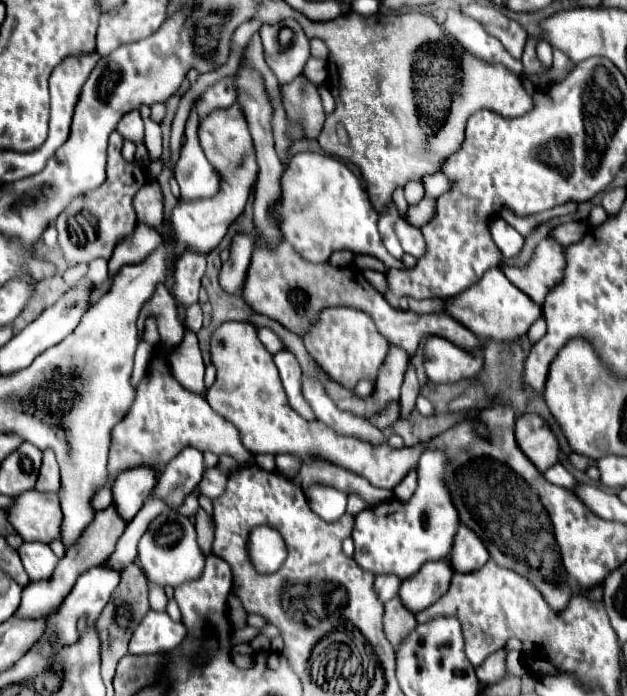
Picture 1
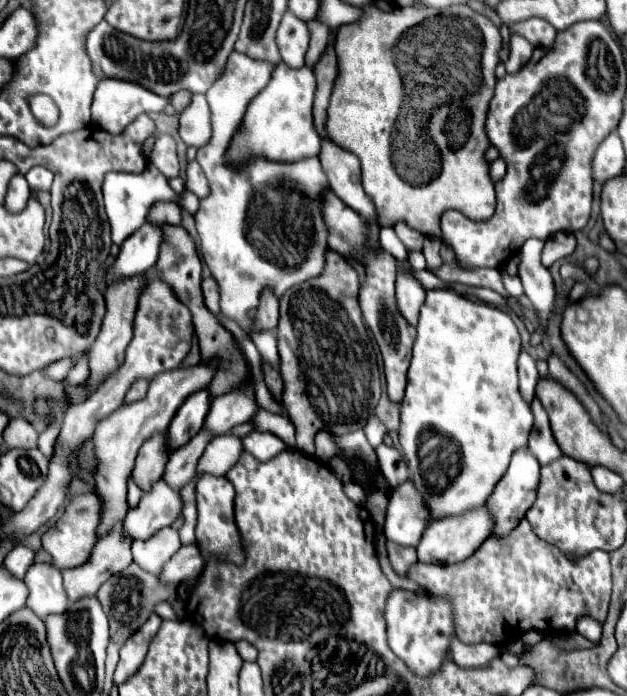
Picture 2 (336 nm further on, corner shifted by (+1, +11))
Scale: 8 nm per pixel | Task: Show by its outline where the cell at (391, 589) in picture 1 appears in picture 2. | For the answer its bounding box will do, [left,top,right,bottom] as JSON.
[384,480,428,546]

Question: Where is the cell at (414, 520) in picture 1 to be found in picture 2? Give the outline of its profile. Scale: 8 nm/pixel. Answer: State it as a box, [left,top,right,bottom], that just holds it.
[400,288,532,522]

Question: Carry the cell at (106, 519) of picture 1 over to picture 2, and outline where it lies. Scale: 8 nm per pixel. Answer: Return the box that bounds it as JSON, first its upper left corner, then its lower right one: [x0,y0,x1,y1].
[132,434,168,492]

